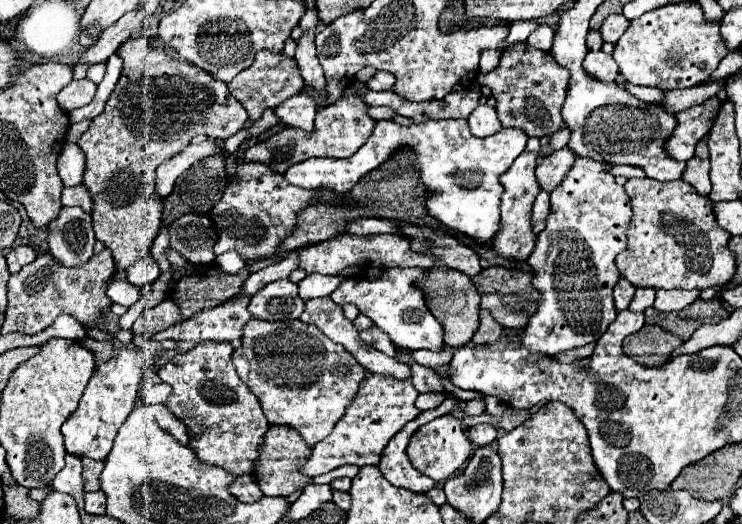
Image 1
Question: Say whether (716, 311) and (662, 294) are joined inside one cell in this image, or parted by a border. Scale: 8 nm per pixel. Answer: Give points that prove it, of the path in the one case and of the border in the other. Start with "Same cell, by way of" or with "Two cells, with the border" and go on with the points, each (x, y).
Two cells, with the border (653, 306), (657, 311), (660, 312), (680, 311), (681, 309), (687, 307), (688, 304), (691, 304), (693, 301), (696, 301), (698, 298), (700, 298)

